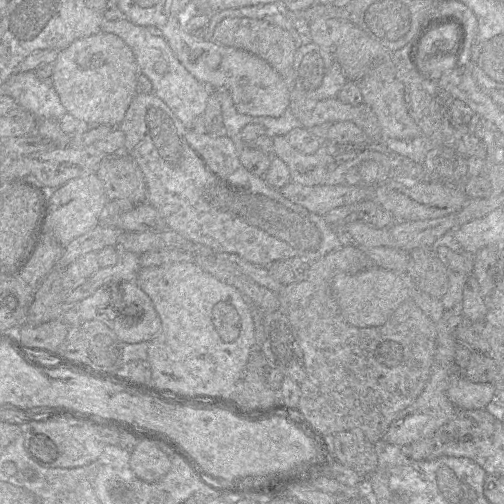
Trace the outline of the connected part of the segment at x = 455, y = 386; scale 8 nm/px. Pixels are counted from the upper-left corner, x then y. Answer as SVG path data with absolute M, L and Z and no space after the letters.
M456 369L447 395L458 410L476 410L489 406L496 399L496 390L493 383L473 383Z

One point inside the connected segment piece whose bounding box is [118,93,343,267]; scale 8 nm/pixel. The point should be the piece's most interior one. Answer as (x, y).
(196, 182)

